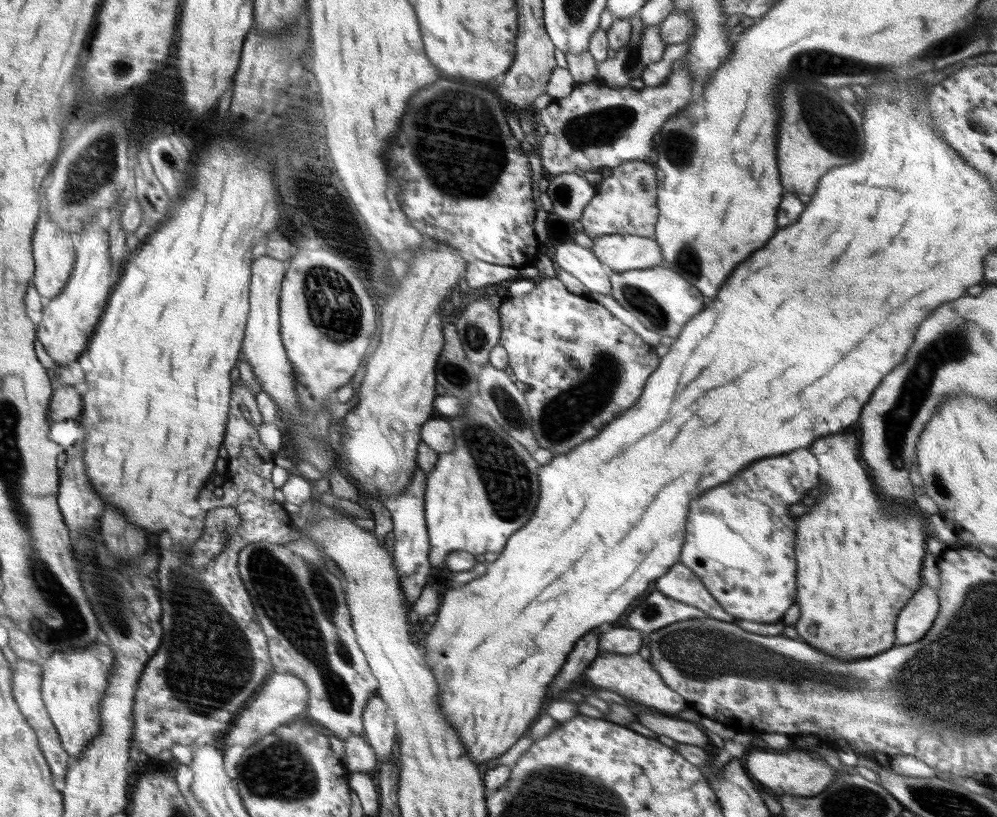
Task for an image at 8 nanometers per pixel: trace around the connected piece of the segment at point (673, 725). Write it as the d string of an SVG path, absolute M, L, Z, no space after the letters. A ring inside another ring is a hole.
M638 714L638 722L658 734L664 734L676 742L684 744L706 746L708 736L696 725L696 723L684 719L658 718L653 714Z

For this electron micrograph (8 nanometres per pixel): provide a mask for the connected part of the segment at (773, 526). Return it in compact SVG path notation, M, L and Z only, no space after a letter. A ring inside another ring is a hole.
M798 448L794 452L782 454L782 456L772 456L772 458L762 458L754 462L752 466L746 468L746 480L744 472L734 476L730 484L722 484L714 488L714 492L706 492L704 496L698 498L698 512L696 512L696 500L690 502L690 512L688 512L688 524L686 524L686 539L682 545L679 562L690 568L694 574L702 580L702 584L708 588L708 592L720 602L720 606L727 614L744 618L744 620L776 620L786 614L786 610L794 604L796 600L796 515L790 516L788 508L792 504L798 504L808 490L812 490L818 484L818 462L814 460L812 452L808 448ZM700 512L716 514L732 528L732 532L738 536L728 538L732 540L730 544L730 556L728 548L720 544L722 538L712 534L712 528L692 528L690 522L698 522Z

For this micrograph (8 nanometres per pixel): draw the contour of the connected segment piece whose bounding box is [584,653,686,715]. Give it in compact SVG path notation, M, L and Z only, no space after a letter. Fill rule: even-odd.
M600 653L592 661L592 664L588 665L584 674L588 676L588 680L594 686L600 689L614 690L620 696L642 702L642 704L648 704L648 706L654 706L654 708L660 708L666 714L674 715L674 712L677 714L682 710L686 710L686 700L680 694L676 694L674 690L670 690L658 672L653 669L650 661L645 660L638 653L630 655Z

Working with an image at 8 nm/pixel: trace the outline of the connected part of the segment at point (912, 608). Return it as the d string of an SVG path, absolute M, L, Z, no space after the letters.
M923 583L904 606L904 612L900 612L898 616L895 644L912 644L920 640L934 624L938 611L937 592Z

